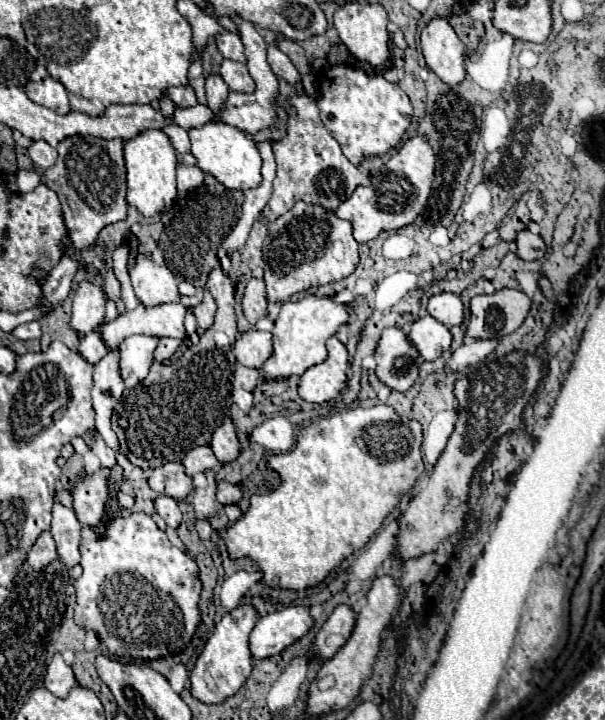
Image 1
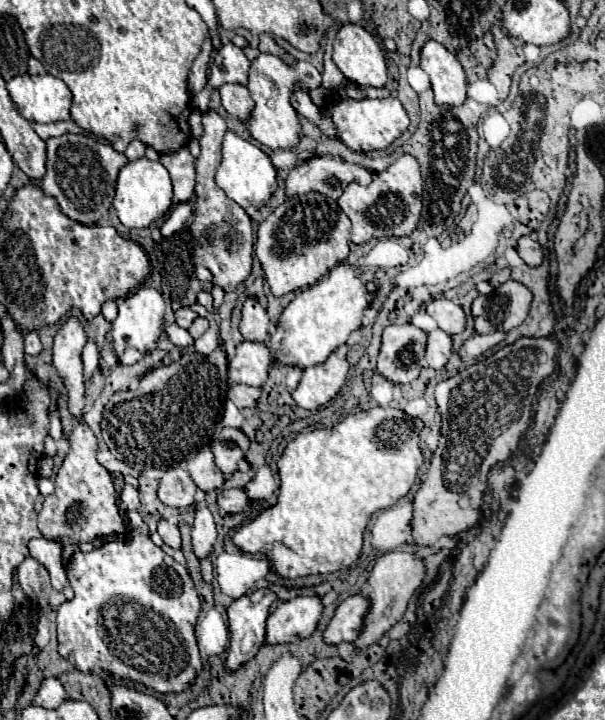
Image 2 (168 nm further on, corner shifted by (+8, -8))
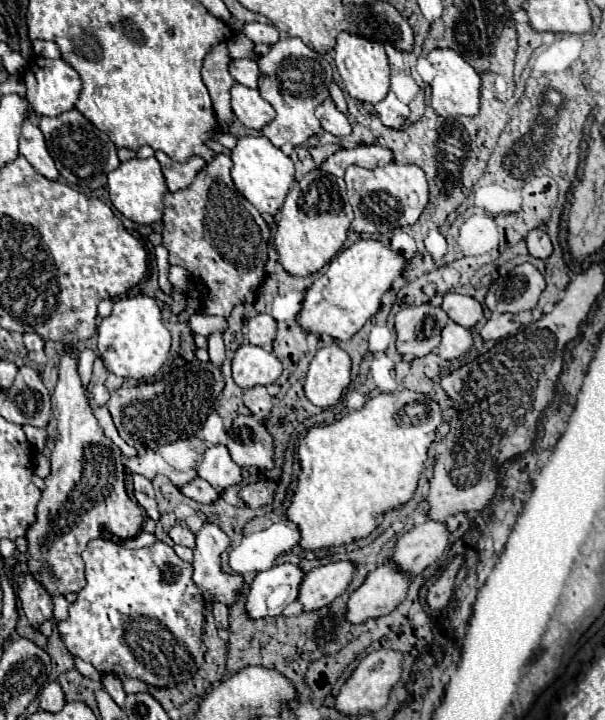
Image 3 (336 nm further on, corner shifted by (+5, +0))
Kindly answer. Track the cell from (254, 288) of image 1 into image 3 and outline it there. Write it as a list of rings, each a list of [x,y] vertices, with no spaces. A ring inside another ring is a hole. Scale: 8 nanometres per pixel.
[[[257,314],[257,316],[253,316],[249,320],[247,328],[249,328],[247,338],[255,346],[271,346],[271,342],[275,340],[275,334],[277,334],[277,322],[269,314]]]

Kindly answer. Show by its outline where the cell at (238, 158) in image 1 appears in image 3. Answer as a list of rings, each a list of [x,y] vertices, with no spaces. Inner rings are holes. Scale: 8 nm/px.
[[[245,136],[237,140],[237,146],[233,148],[233,182],[237,190],[261,212],[277,216],[281,210],[281,204],[285,202],[285,196],[295,180],[295,166],[289,156],[285,156],[277,146],[269,142],[265,136]]]

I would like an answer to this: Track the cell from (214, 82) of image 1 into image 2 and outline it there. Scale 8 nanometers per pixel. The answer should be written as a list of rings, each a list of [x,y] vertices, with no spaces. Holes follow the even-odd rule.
[[[216,110],[202,112],[202,124],[204,134],[200,138],[200,156],[196,160],[196,214],[190,222],[190,232],[196,240],[194,250],[194,262],[206,266],[214,274],[214,282],[228,290],[236,290],[236,286],[246,280],[252,268],[252,250],[254,250],[254,238],[252,238],[252,222],[244,208],[240,208],[234,200],[230,200],[214,182],[214,174],[218,164],[222,162],[222,140],[228,132],[224,118]]]

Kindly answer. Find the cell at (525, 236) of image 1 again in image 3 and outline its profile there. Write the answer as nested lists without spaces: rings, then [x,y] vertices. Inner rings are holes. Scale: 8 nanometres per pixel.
[[[535,228],[527,234],[527,248],[529,248],[529,254],[535,258],[549,258],[553,252],[549,234],[539,228]]]

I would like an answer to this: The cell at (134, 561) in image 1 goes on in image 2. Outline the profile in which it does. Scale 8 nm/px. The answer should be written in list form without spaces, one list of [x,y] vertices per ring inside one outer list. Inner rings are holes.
[[[130,530],[126,536],[118,536],[110,542],[106,542],[104,546],[84,554],[84,552],[76,552],[70,560],[66,560],[66,570],[68,570],[68,580],[70,586],[74,590],[74,598],[70,602],[64,602],[58,608],[58,652],[60,656],[64,656],[66,660],[70,660],[78,670],[82,672],[94,672],[94,670],[104,670],[116,678],[122,680],[132,680],[132,682],[142,682],[148,688],[154,688],[156,692],[168,694],[168,692],[180,692],[186,686],[192,684],[192,680],[196,678],[196,672],[200,668],[200,652],[198,652],[198,644],[196,644],[196,636],[194,636],[194,626],[200,614],[200,600],[194,588],[194,582],[186,570],[186,566],[178,564],[174,558],[170,558],[160,546],[156,546],[148,534],[142,534],[138,530]]]

